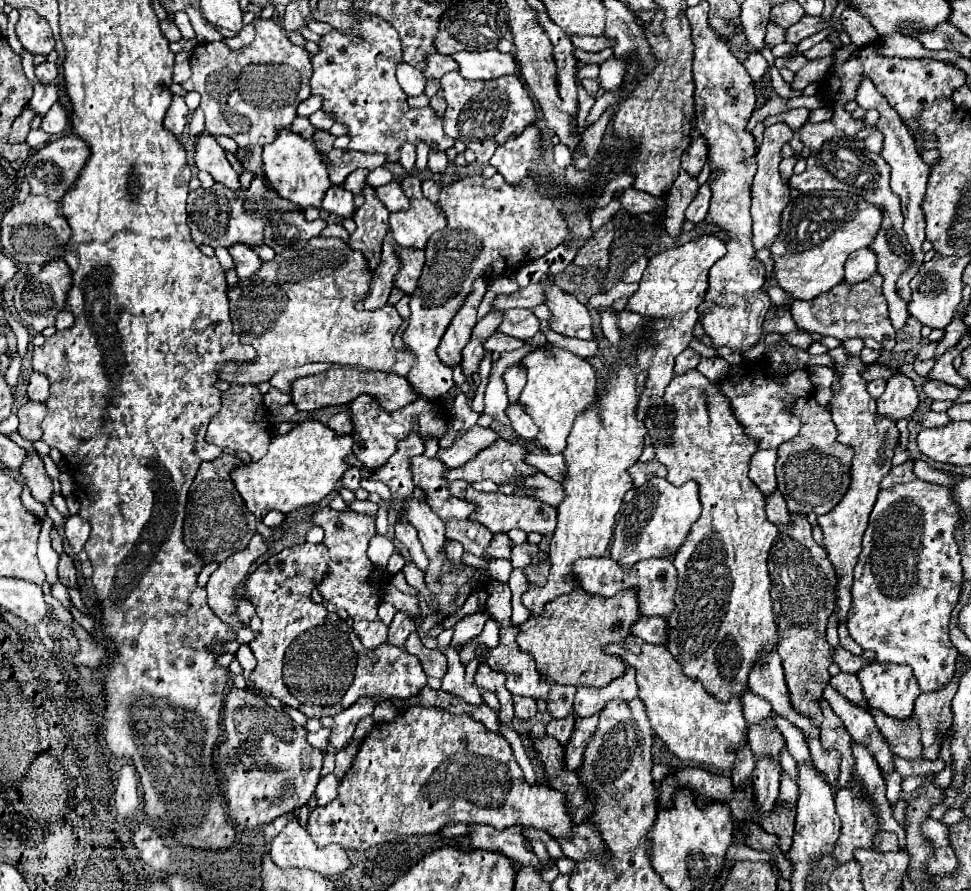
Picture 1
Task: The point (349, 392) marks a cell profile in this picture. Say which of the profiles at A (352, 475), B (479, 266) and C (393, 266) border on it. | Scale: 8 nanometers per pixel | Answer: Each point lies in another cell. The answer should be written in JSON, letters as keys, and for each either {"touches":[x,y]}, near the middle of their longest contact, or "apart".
{"A":"apart","B":{"touches":[412,386]},"C":"apart"}

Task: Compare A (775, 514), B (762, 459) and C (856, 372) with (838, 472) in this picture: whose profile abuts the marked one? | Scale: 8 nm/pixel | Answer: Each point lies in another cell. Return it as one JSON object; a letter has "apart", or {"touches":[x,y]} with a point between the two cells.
{"A":{"touches":[785,501]},"B":{"touches":[775,470]},"C":{"touches":[851,460]}}

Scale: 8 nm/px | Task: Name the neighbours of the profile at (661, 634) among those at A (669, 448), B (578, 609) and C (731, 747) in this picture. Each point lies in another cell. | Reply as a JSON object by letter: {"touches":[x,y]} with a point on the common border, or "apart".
{"A":{"touches":[667,632]},"B":{"touches":[634,623]},"C":{"touches":[647,642]}}

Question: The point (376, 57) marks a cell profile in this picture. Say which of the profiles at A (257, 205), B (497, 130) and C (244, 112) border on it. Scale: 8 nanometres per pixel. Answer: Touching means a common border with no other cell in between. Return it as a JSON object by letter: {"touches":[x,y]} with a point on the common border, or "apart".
{"A":"apart","B":{"touches":[444,131]},"C":{"touches":[311,75]}}

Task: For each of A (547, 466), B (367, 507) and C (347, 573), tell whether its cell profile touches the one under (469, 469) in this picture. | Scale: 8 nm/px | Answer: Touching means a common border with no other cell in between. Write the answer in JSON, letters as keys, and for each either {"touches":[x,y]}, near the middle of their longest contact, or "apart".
{"A":{"touches":[528,463]},"B":"apart","C":"apart"}

